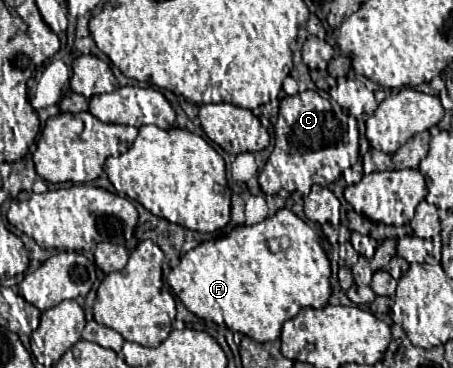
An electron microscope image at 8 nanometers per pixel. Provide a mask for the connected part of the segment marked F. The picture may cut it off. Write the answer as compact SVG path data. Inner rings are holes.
M278 209L274 217L256 225L236 225L226 237L210 239L188 251L170 271L168 283L180 301L202 319L226 325L232 331L244 333L254 341L274 341L280 337L284 321L292 319L302 307L320 309L330 299L330 261L320 247L320 239L290 209Z

